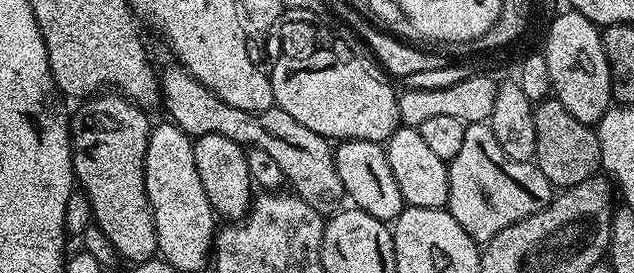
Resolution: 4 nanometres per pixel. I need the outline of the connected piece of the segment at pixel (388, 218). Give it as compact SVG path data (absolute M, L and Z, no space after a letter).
M358 139L341 141L336 144L333 156L335 169L339 169L339 181L343 181L348 202L353 202L350 204L356 210L366 211L368 215L380 219L386 225L392 224L394 219L401 216L407 204L403 193L399 193L395 173L391 173L391 165L382 144Z

